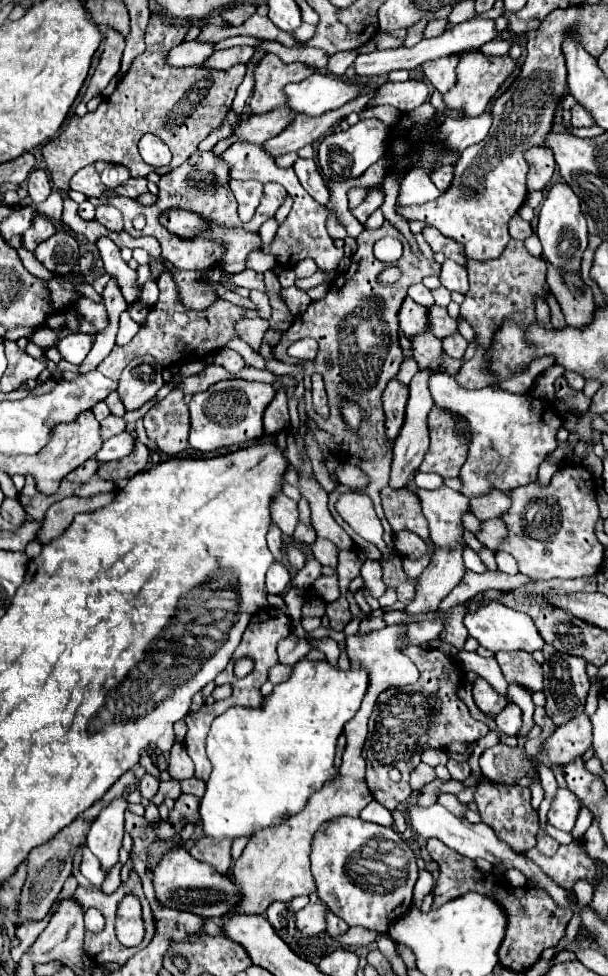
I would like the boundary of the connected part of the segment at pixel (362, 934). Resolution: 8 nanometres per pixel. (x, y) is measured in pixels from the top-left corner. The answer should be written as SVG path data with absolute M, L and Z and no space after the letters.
M349 928L343 936L337 936L335 940L341 942L343 946L365 946L365 944L373 944L377 938L379 938L377 932L363 928Z

